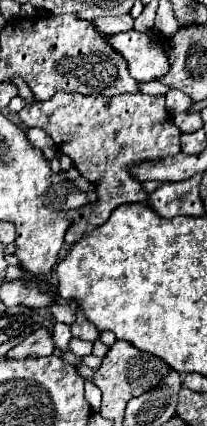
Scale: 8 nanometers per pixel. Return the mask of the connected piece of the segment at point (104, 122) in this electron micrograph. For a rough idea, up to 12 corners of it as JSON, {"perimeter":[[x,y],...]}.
{"perimeter":[[55,93],[19,111],[97,185],[65,243],[147,201],[131,163],[181,153],[165,97]]}

